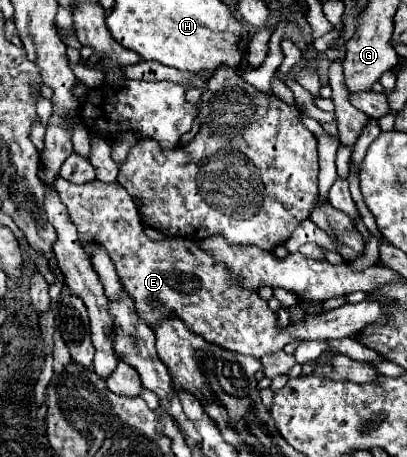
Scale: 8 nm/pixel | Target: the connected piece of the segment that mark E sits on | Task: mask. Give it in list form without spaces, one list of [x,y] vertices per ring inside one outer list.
[[[62,177],[56,179],[56,191],[60,201],[66,205],[68,217],[78,229],[80,245],[96,243],[106,249],[110,255],[120,283],[134,299],[136,313],[144,323],[156,329],[162,319],[170,319],[176,315],[184,321],[190,331],[226,347],[228,351],[236,351],[240,355],[266,355],[276,353],[284,345],[292,341],[308,341],[308,339],[344,339],[356,335],[368,323],[386,323],[386,305],[376,301],[362,303],[346,303],[338,309],[306,315],[298,323],[288,323],[284,329],[278,327],[278,315],[268,307],[264,299],[256,291],[246,291],[228,275],[228,267],[224,263],[216,263],[206,251],[198,247],[192,239],[164,239],[152,241],[140,227],[138,209],[128,195],[128,191],[120,183],[104,183],[90,181],[84,185],[72,185]]]

